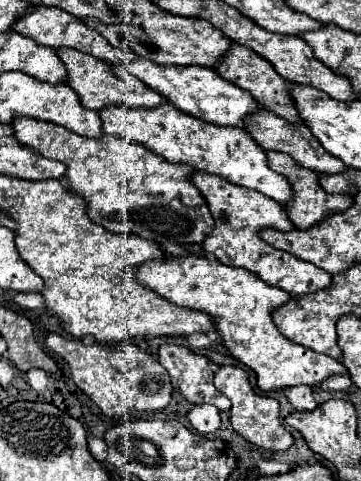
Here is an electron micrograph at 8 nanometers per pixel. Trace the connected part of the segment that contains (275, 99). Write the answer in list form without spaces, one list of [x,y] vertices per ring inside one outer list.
[[[233,43],[233,49],[229,49],[229,53],[225,53],[223,63],[219,63],[215,71],[217,71],[221,77],[225,77],[227,81],[235,83],[237,87],[249,91],[249,93],[259,101],[259,105],[261,105],[263,109],[269,109],[269,111],[277,113],[279,117],[283,117],[283,119],[287,119],[287,121],[291,121],[291,123],[303,123],[303,119],[299,117],[299,109],[297,109],[295,101],[293,101],[293,95],[291,95],[291,89],[293,89],[297,83],[291,83],[291,81],[283,79],[283,77],[273,69],[273,65],[271,65],[267,59],[259,57],[255,51],[251,51],[251,49],[243,47],[243,45]]]

